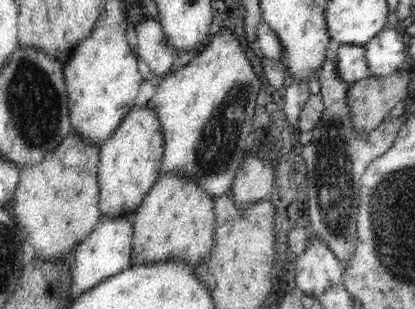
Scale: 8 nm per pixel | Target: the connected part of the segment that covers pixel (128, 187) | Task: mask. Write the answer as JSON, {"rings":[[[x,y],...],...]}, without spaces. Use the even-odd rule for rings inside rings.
{"rings":[[[147,103],[134,106],[124,117],[121,125],[114,134],[99,147],[99,210],[101,217],[129,217],[140,207],[146,193],[160,177],[163,151],[164,133],[160,120],[155,111]]]}

